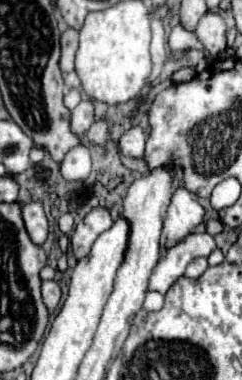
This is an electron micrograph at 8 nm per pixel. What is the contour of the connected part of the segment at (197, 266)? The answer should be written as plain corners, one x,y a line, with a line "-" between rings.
199,257
199,259
193,259
191,263
189,263
189,267
187,267
187,271
185,271
185,277
191,277
191,279
197,279
197,277
201,277
203,273
205,273
205,269
209,267
209,263
207,263
207,259
205,257

